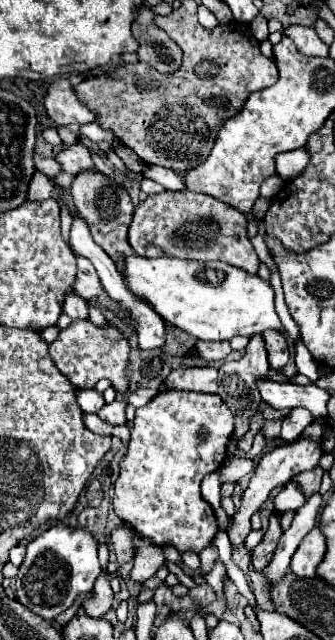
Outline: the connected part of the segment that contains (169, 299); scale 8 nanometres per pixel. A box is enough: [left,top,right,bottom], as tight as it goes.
[123,256,283,340]

